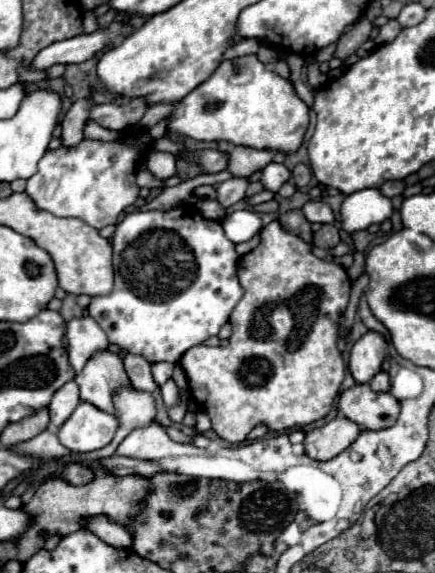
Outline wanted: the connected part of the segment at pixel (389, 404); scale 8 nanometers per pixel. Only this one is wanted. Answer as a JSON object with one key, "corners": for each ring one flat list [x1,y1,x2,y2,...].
{"corners":[[355,384,341,392,339,414,353,420,363,430,381,430,397,420,399,402,389,392,373,392,369,384]]}

